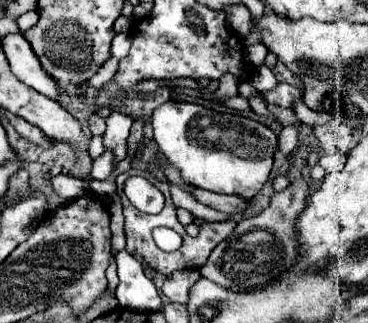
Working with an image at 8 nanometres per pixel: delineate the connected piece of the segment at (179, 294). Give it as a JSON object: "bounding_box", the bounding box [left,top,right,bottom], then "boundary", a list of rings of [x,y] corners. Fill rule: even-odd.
{"bounding_box":[161,270,199,304],"boundary":[[[179,270],[165,280],[161,290],[169,302],[185,304],[189,300],[189,290],[199,280],[199,276],[199,270]]]}

